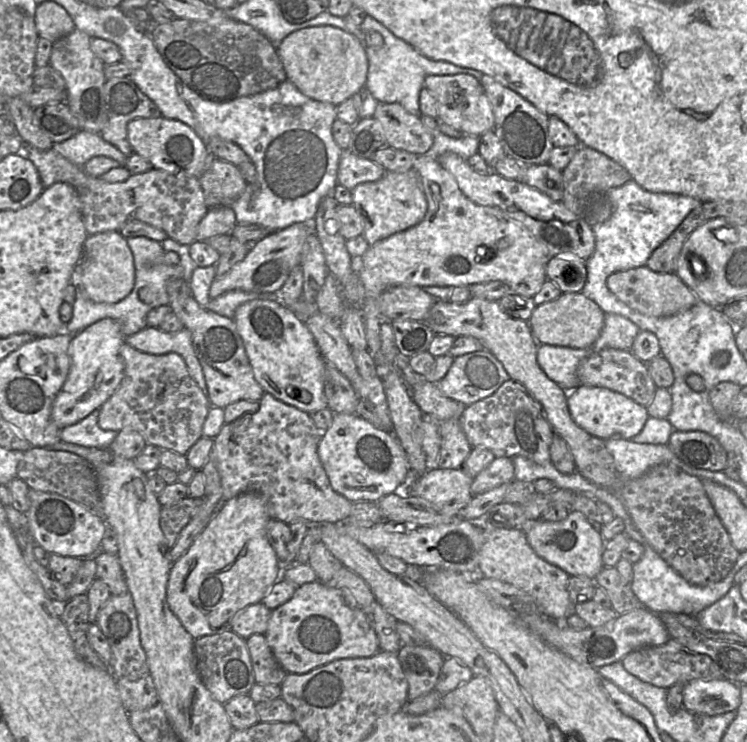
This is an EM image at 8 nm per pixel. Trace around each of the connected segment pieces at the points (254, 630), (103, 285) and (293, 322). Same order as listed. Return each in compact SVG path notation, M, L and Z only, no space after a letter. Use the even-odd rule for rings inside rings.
M251 604L238 612L230 621L229 629L243 639L253 634L265 634L272 610L264 604Z
M119 231L89 235L80 261L85 290L94 302L117 303L126 298L135 285L135 263L127 239Z
M248 301L237 308L233 321L243 341L254 378L265 393L307 414L327 408L324 395L326 360L307 327L285 305L277 301Z

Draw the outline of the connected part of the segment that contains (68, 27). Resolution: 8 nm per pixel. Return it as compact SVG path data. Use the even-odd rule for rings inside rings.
M44 1L37 5L35 25L39 37L52 43L75 29L74 22L68 12L54 1Z

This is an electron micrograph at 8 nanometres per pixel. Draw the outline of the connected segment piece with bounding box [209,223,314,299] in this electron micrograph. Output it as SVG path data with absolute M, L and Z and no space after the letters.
M296 223L259 240L242 261L222 277L213 280L209 290L210 299L218 298L229 291L279 292L293 268L300 266L304 242L311 233L314 232L310 223Z

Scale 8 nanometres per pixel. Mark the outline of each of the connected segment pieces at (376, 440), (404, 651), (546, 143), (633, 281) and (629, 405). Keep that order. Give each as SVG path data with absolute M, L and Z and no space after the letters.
M334 413L329 427L321 432L317 453L332 489L351 503L377 502L384 496L401 492L410 472L406 453L393 432L377 429L356 414Z
M404 645L397 652L408 681L408 701L433 691L445 656L434 647Z
M483 74L480 83L493 110L495 119L493 131L500 139L506 156L512 157L524 165L547 163L554 147L548 131L549 116L489 75Z
M646 265L625 271L617 271L606 280L608 289L631 309L648 316L668 317L683 312L697 303L692 290L676 273L659 273Z
M580 385L569 392L567 404L575 423L589 434L603 439L632 439L643 429L649 415L647 408L631 398L604 387Z

